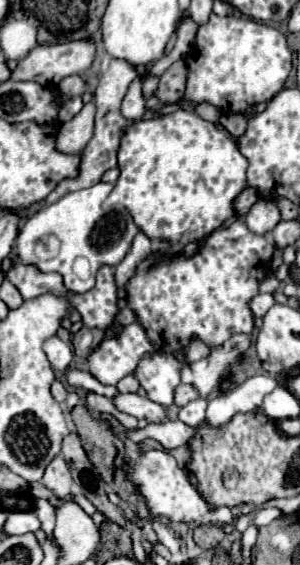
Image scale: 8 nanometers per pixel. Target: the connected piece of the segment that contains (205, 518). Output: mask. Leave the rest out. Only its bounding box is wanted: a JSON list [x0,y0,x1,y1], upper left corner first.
[129,450,233,526]

